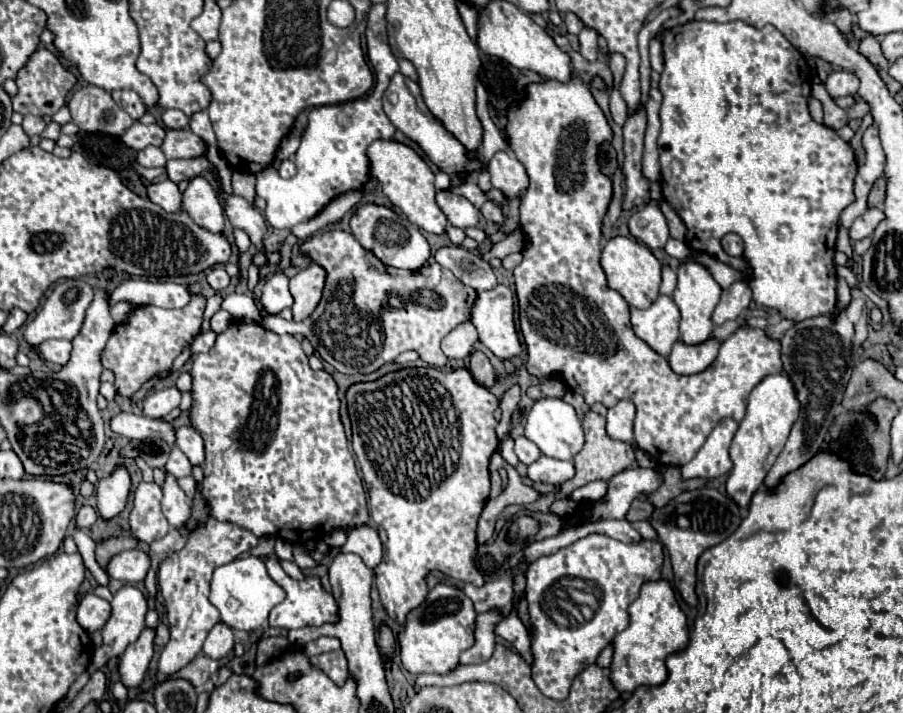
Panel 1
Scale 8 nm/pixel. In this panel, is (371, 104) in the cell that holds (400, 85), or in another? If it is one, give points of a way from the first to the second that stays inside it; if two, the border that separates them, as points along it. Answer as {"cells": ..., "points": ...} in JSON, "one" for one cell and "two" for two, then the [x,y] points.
{"cells":"two","points":[[396,129],[383,110],[382,99],[387,86],[391,83],[391,78],[399,72]]}

